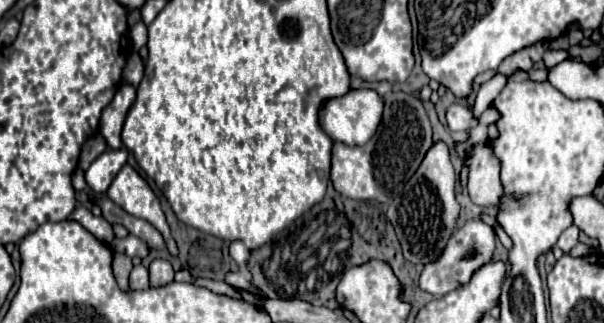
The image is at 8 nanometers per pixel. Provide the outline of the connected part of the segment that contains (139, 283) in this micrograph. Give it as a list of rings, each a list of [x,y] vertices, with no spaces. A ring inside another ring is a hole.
[[[136,265],[130,273],[130,289],[140,291],[148,289],[148,269],[144,265]]]

